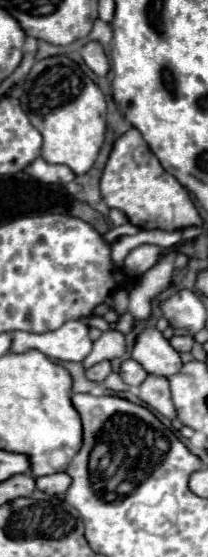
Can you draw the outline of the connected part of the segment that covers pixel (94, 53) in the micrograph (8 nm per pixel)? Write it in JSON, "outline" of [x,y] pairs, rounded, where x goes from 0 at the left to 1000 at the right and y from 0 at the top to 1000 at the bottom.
{"outline":[[[462,74],[413,77],[413,81],[385,88],[385,99],[394,99],[394,106],[413,110],[413,117],[423,117],[462,135],[500,138],[500,135],[519,131],[529,113],[519,113],[519,102],[510,102],[510,95],[500,95],[500,88],[490,88],[481,77],[462,77]]]}

